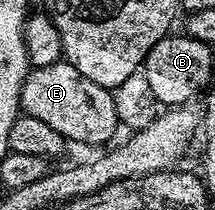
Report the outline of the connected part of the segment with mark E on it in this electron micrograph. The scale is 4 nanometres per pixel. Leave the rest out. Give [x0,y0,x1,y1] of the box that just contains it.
[20,59,121,146]

